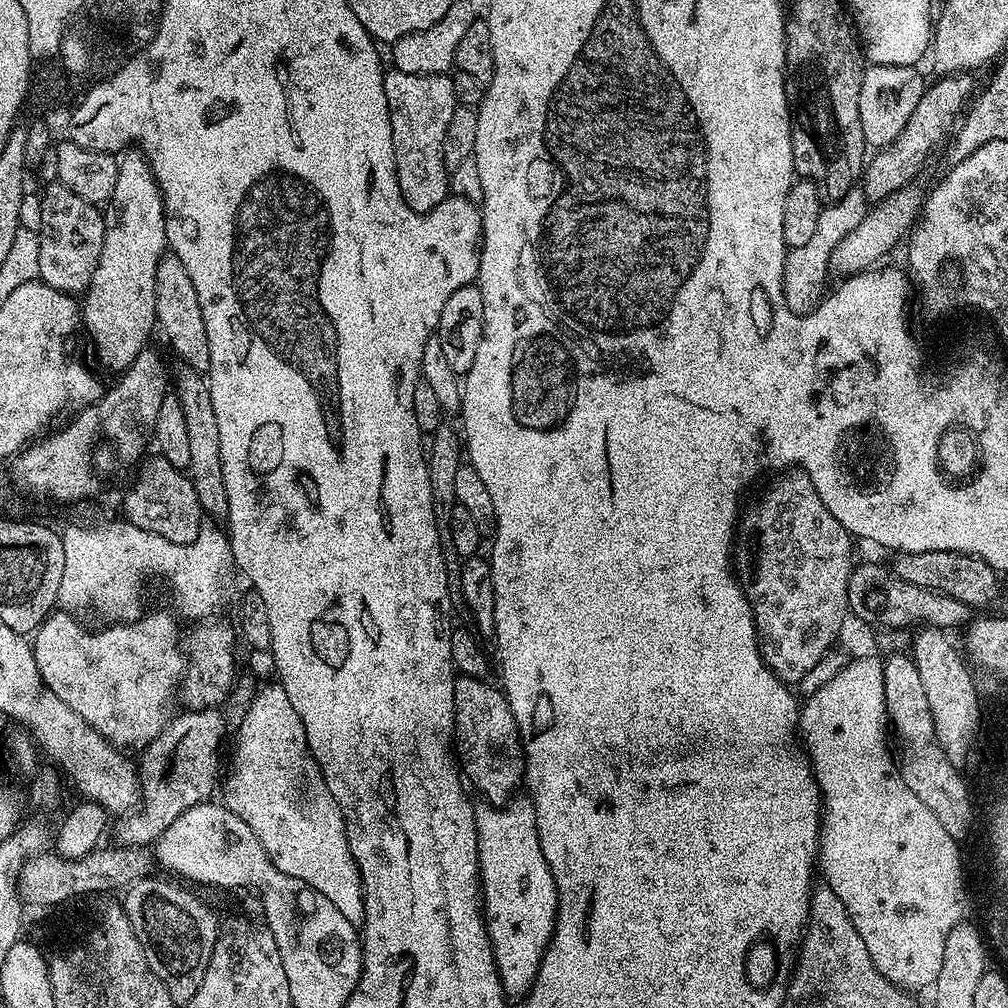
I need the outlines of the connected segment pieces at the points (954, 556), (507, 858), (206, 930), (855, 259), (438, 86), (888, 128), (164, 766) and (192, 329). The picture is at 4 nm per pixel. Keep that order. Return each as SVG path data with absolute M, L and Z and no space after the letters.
M934 550L933 552L901 552L897 560L890 564L890 571L899 580L910 582L914 586L922 586L926 590L934 590L946 594L950 598L958 598L958 602L967 605L970 610L984 608L996 600L1000 592L1000 580L996 569L985 560L977 560L961 552Z
M524 798L513 799L511 802L497 806L487 802L481 803L476 808L476 837L478 838L478 858L480 859L480 882L482 885L482 911L484 914L484 922L488 925L488 937L492 943L492 953L496 959L496 968L500 972L500 980L504 984L504 991L509 997L523 997L525 992L532 989L532 985L536 983L536 975L540 969L540 964L544 961L544 951L548 949L548 944L552 940L552 931L556 925L556 913L560 906L560 898L556 895L556 883L552 877L550 866L546 862L546 858L542 854L542 846L538 838L538 822L536 821L536 808L531 799Z
M156 879L130 885L123 893L122 907L146 954L146 962L150 962L150 970L164 983L174 1003L183 1006L202 986L214 950L218 920L216 924L215 914L194 893L168 880Z
M907 186L890 194L885 200L879 201L875 206L869 207L860 225L855 226L833 248L831 271L844 272L842 274L861 273L879 265L884 255L913 231L918 217L922 211L922 192L916 186Z
M395 70L384 72L384 102L386 119L392 127L392 147L394 149L394 173L398 178L398 186L402 190L402 198L410 210L432 214L437 211L440 203L447 201L448 176L450 170L444 164L444 139L450 120L458 107L455 94L455 82L451 75L438 74L406 74Z
M873 64L865 67L858 98L858 114L864 131L864 142L869 149L887 148L902 134L902 130L906 130L906 122L910 122L910 114L914 114L914 106L918 106L926 87L926 80L916 71L912 66Z
M202 708L199 710L184 710L184 713L180 717L177 715L175 718L169 719L167 725L158 734L158 738L154 738L154 742L150 742L148 747L143 749L139 753L140 760L138 759L138 796L142 803L139 805L140 812L133 811L131 814L124 814L119 817L120 820L115 821L114 832L116 828L116 840L115 843L120 846L152 846L155 845L156 841L160 839L160 836L170 826L170 822L174 822L174 818L178 818L182 814L186 814L186 810L193 808L195 804L203 804L209 799L208 796L212 791L217 791L218 780L216 784L216 771L220 768L220 739L224 736L224 720L220 717L221 709L215 708Z
M165 254L158 262L158 274L154 286L156 295L156 324L164 331L166 339L183 363L194 370L207 373L210 366L210 338L206 338L206 322L202 322L202 306L198 306L198 290L186 274L186 266L175 254Z

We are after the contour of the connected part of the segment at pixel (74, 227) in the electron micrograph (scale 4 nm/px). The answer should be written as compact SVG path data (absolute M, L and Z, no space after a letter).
M52 182L40 196L42 226L39 231L41 253L38 257L39 279L45 284L69 294L80 294L89 286L89 280L102 254L104 218L101 209L74 194L66 185Z

